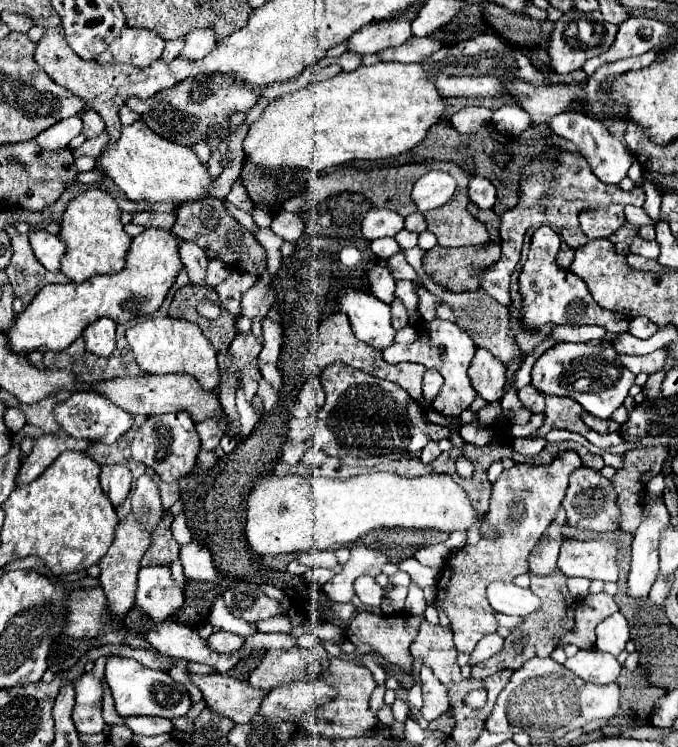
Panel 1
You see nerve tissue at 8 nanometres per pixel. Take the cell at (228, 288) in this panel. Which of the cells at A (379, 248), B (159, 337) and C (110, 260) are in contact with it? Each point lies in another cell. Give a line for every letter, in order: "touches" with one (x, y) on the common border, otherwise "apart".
A: apart
B: apart
C: apart

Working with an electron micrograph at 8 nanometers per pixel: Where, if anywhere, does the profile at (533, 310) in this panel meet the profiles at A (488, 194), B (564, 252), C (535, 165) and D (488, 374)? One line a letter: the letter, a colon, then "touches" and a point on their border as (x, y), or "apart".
A: apart
B: touches (556, 256)
C: touches (553, 229)
D: apart

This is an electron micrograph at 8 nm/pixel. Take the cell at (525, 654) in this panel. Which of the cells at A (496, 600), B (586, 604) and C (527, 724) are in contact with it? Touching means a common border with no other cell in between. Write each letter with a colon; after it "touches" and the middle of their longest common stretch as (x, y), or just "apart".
A: touches (539, 600)
B: touches (573, 624)
C: touches (531, 660)

